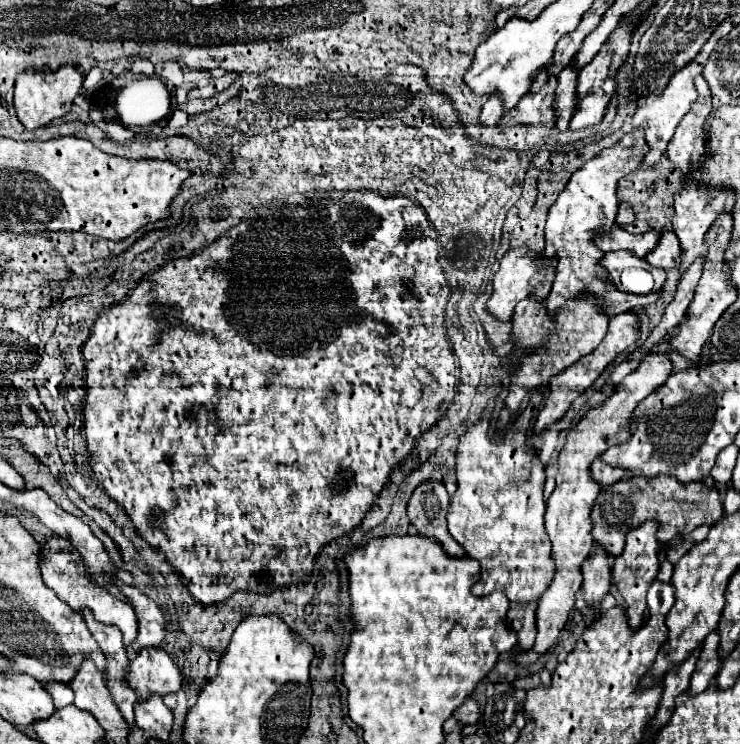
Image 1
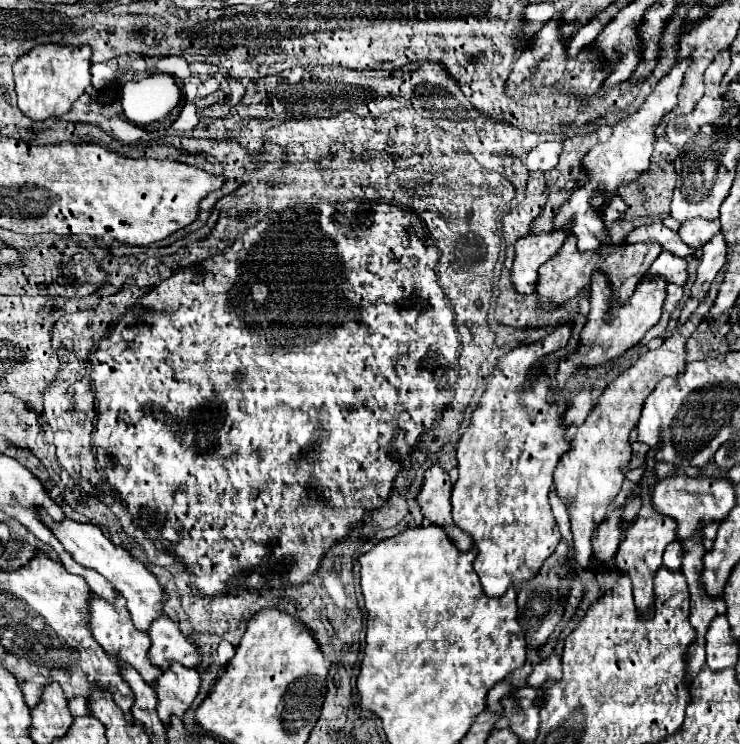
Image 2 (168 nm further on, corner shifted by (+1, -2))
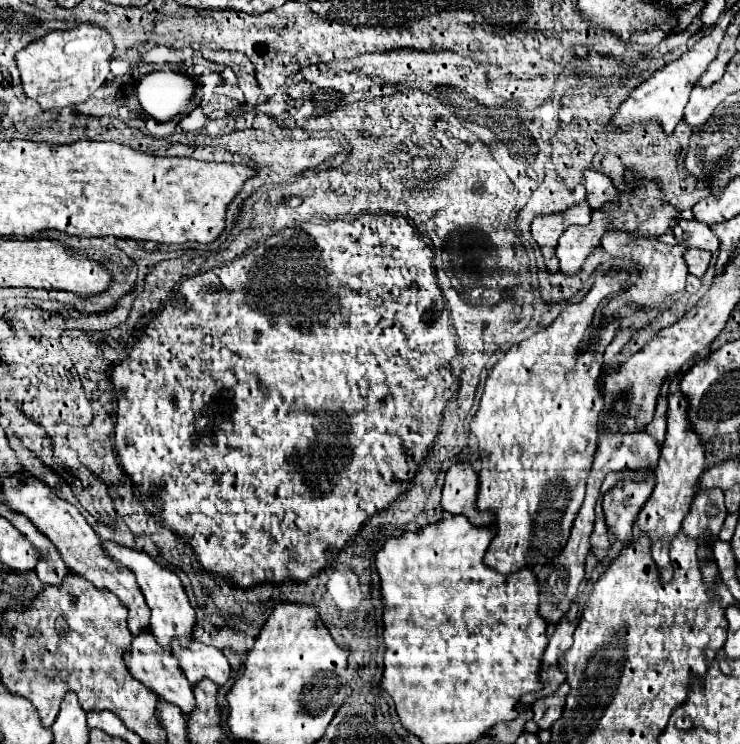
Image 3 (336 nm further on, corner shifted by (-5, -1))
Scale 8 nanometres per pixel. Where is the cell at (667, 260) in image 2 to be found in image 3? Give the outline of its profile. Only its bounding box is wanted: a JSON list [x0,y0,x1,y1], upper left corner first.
[686,249,710,277]

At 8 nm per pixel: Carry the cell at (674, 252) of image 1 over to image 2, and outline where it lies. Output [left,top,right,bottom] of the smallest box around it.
[678,218,720,252]

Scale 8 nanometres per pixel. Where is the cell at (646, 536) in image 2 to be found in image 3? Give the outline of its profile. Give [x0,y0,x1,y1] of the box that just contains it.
[638,385,704,583]

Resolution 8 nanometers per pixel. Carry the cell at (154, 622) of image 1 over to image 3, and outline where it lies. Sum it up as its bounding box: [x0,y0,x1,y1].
[172,639,232,687]

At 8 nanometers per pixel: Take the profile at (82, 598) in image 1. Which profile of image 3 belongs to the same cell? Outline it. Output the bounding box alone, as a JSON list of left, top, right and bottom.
[126,631,196,715]

